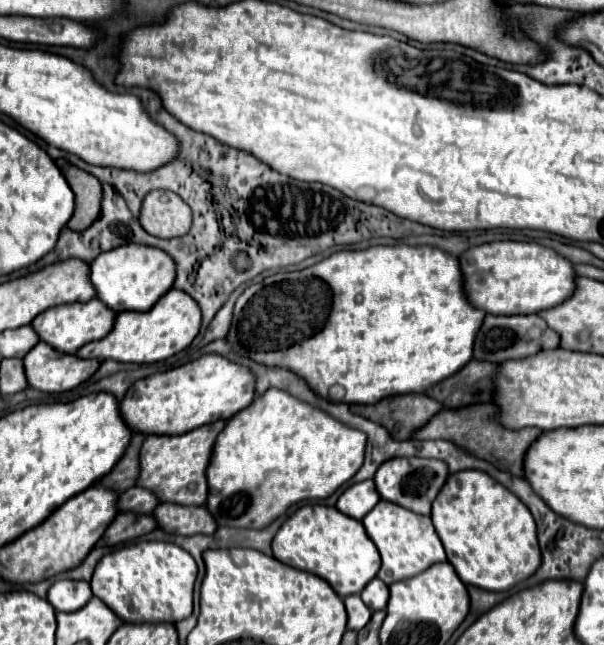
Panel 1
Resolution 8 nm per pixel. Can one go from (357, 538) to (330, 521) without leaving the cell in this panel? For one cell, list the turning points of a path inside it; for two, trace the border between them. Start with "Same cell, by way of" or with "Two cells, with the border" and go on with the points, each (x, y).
Same cell, by way of (338, 530)

